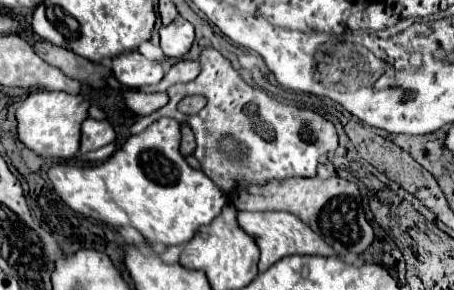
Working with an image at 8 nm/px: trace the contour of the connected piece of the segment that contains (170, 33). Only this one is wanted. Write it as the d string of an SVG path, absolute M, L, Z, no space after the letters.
M180 16L172 24L162 26L158 32L160 32L160 48L168 58L174 60L184 58L194 42L194 26Z

